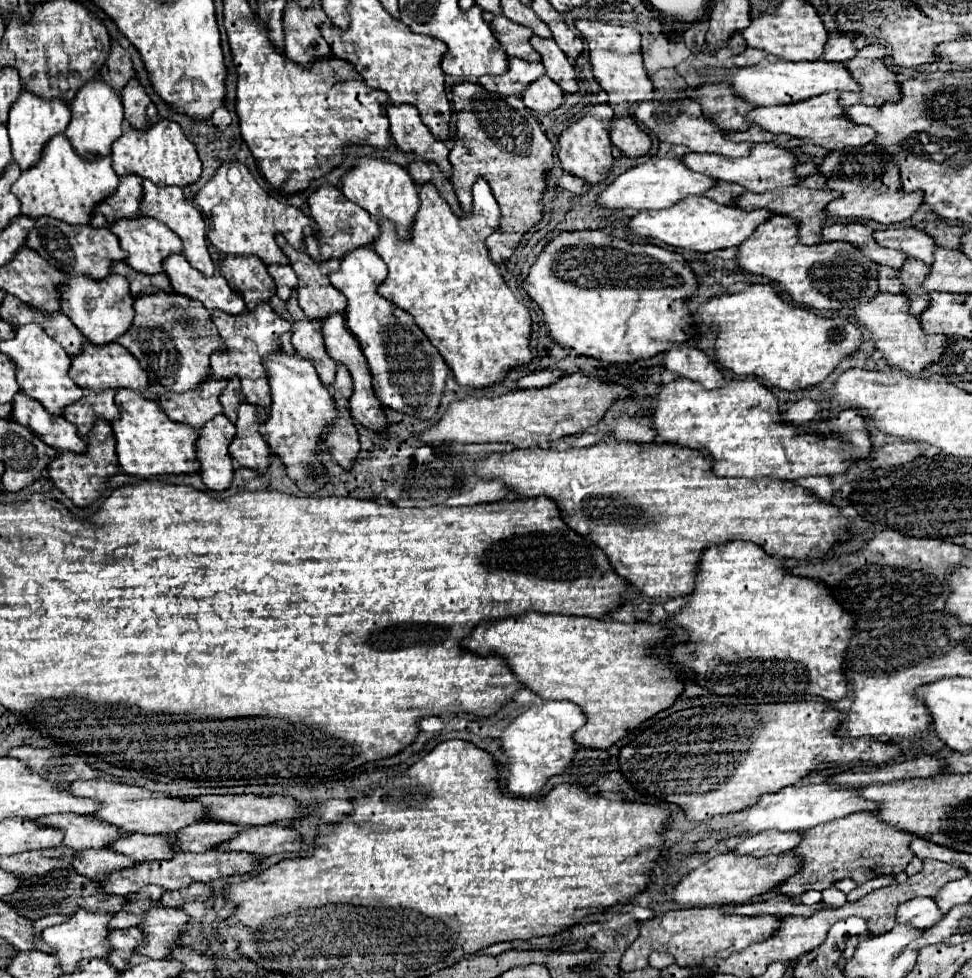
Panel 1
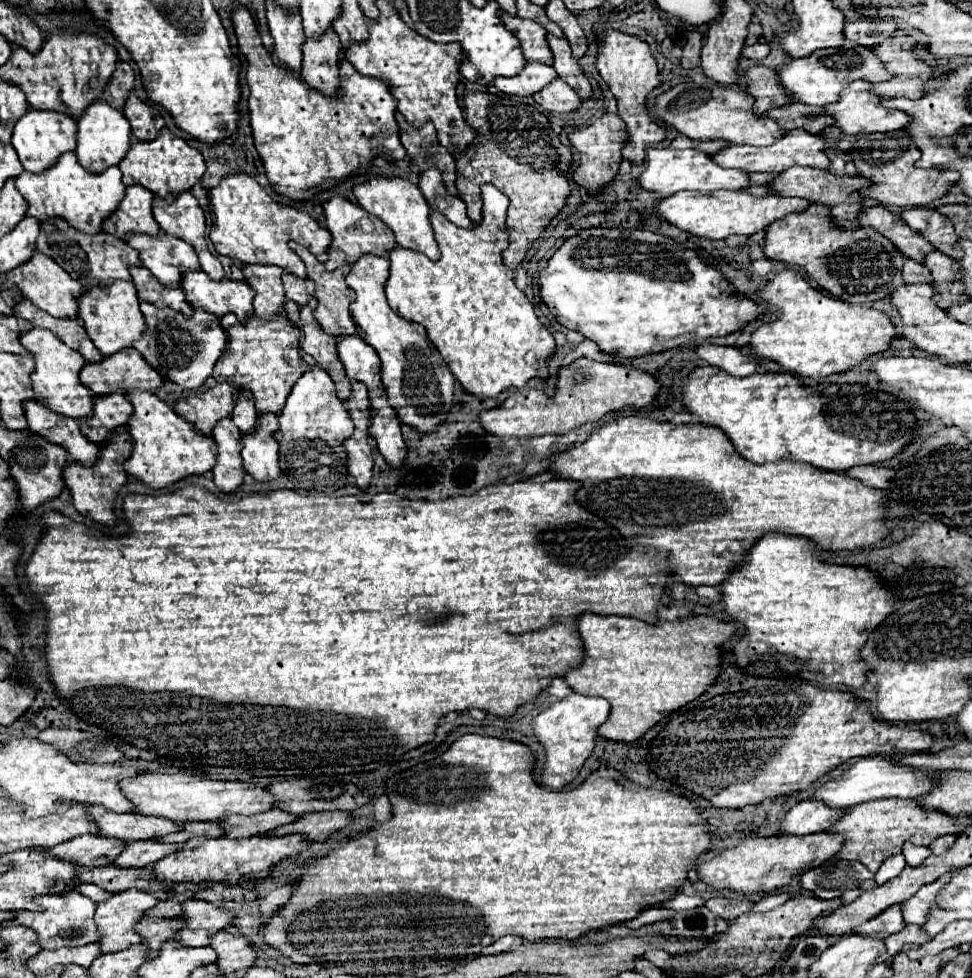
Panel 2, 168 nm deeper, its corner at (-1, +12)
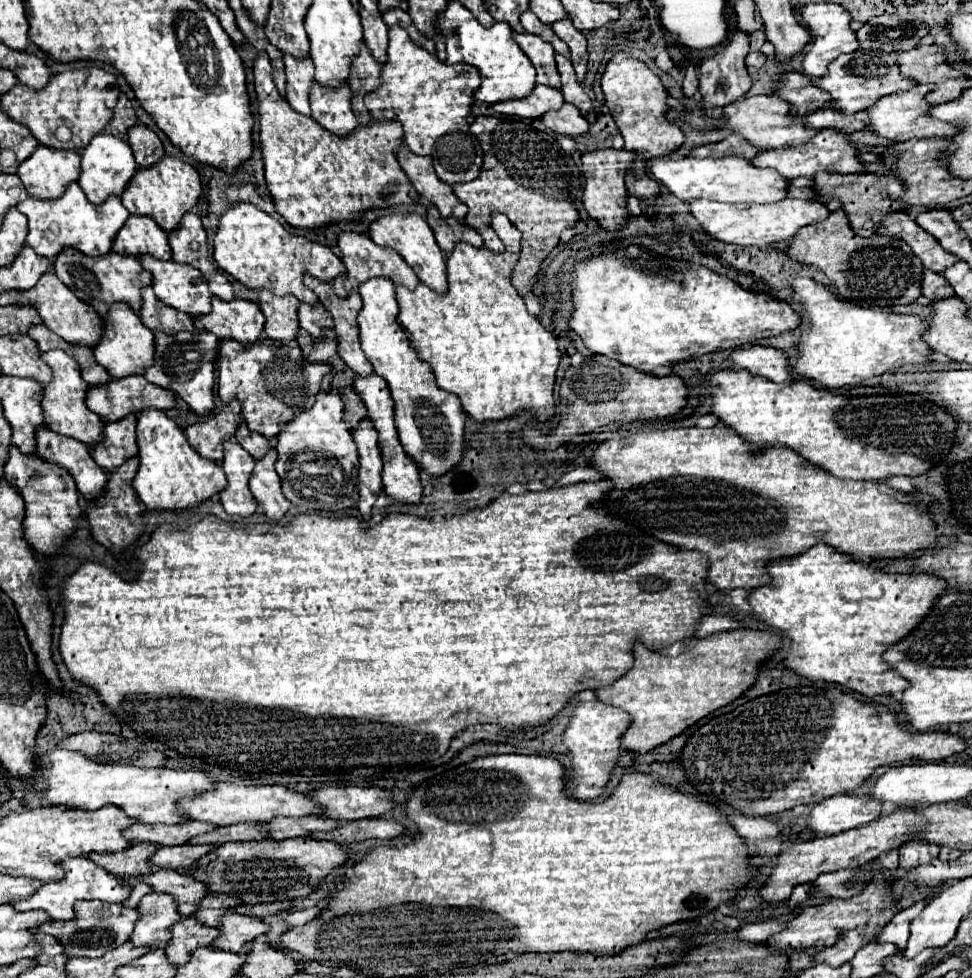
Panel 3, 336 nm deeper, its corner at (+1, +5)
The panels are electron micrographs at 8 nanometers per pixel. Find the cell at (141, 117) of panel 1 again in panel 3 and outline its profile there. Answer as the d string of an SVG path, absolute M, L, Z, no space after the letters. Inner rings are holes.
M144 124L130 128L128 144L140 168L150 168L164 158L164 148L162 148L160 138L152 130L148 130Z

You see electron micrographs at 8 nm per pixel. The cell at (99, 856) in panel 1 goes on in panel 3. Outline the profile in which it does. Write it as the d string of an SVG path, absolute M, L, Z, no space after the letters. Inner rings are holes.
M182 844L182 846L162 846L152 858L150 864L158 868L172 868L172 870L182 870L192 866L196 860L202 856L210 854L216 846L214 844L202 844L202 846L192 846L192 844Z

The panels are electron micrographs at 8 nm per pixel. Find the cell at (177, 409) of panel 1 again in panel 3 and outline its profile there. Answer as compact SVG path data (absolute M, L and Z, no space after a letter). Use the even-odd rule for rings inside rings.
M232 400L220 414L188 426L186 438L202 458L220 464L222 444L236 434L236 428L240 426L238 422L240 416L242 416L242 404L238 400Z

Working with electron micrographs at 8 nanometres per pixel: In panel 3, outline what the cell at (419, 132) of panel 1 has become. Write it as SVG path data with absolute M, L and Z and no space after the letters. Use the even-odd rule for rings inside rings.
M398 152L398 160L402 170L406 172L408 180L414 184L416 192L426 198L428 204L436 206L442 218L456 218L464 222L468 208L454 196L452 188L446 186L434 172L432 158L414 156L412 152Z

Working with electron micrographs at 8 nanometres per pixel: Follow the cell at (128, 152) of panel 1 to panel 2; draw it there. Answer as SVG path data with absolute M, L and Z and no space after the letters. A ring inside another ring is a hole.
M162 129L158 133L156 139L152 141L138 141L132 139L128 153L124 155L124 159L120 161L120 171L122 171L122 181L124 185L128 183L140 183L146 189L150 189L152 193L170 199L174 195L178 195L180 191L192 189L194 183L204 175L206 165L204 159L200 155L198 149L190 147L184 139L176 137L174 133L170 133L168 129Z

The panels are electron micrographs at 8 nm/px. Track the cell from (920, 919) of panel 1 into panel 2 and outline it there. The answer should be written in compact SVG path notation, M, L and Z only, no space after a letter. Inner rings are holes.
M892 905L884 913L880 913L876 919L870 919L868 923L864 923L858 933L880 935L884 939L892 933L902 931L904 927L906 927L906 923L904 923L904 917L902 917L902 905Z

